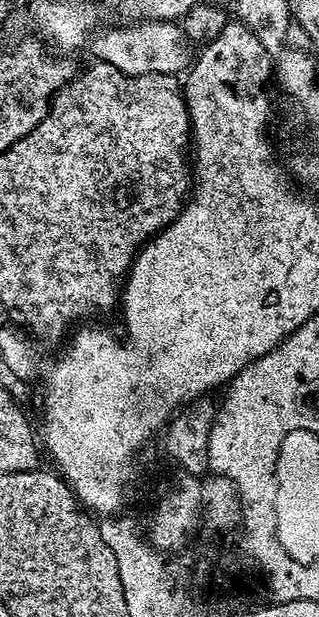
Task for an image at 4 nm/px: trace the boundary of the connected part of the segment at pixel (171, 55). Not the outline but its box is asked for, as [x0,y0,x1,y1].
[88,20,192,76]

